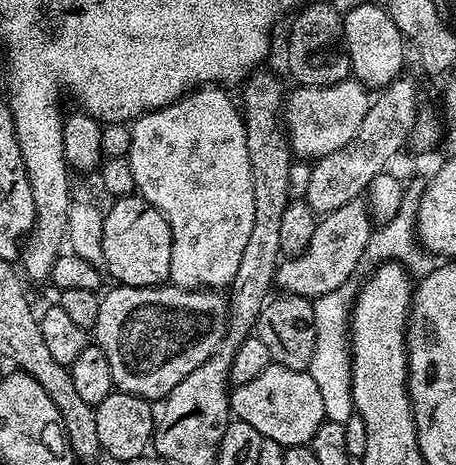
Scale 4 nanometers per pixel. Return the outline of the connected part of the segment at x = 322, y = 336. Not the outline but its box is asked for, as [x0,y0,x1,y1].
[309,284,357,425]

